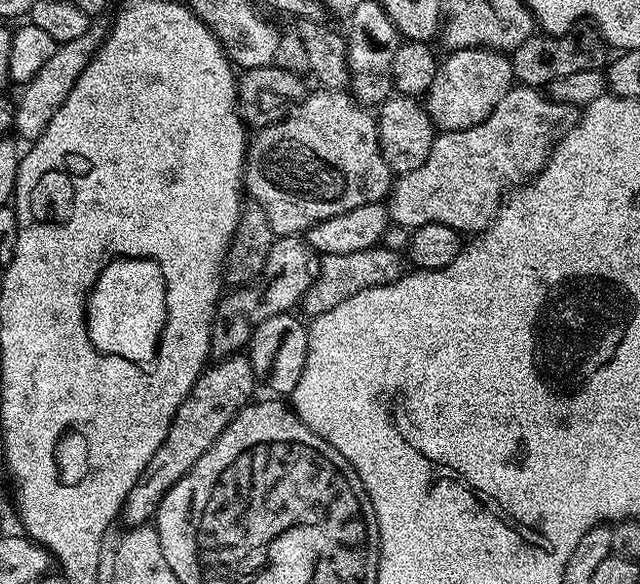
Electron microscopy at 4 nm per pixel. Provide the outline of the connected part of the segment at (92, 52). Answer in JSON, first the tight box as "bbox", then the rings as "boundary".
{"bbox":[14,23,105,142],"boundary":[[[93,23],[88,32],[82,34],[82,38],[74,38],[74,42],[59,45],[56,53],[47,60],[46,66],[42,66],[42,70],[38,70],[38,74],[34,74],[34,78],[29,84],[23,85],[21,92],[24,93],[20,96],[20,105],[17,103],[14,108],[14,128],[15,131],[20,131],[19,139],[21,141],[23,141],[22,139],[25,142],[36,140],[46,130],[46,126],[50,126],[50,118],[54,118],[54,114],[58,114],[58,110],[62,106],[62,102],[66,102],[70,90],[74,90],[82,70],[86,70],[86,66],[96,55],[105,35],[105,25]]]}

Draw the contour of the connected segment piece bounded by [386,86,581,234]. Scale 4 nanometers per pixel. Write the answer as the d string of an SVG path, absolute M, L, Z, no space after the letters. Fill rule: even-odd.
M509 87L508 93L494 106L494 110L478 126L466 130L440 132L432 143L430 154L418 170L396 176L392 190L386 197L388 219L405 230L427 224L450 226L461 234L479 234L496 219L500 205L509 190L515 190L533 180L543 169L552 150L565 134L580 121L581 109L552 99L538 88Z

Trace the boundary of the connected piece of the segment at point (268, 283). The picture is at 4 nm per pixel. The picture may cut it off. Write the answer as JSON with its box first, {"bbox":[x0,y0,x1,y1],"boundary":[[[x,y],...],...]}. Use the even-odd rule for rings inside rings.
{"bbox":[210,236,318,358],"boundary":[[[300,236],[275,237],[270,246],[264,275],[247,285],[236,286],[225,291],[216,305],[216,316],[212,320],[210,334],[211,355],[223,358],[247,349],[252,332],[266,318],[274,314],[292,312],[303,301],[306,290],[318,275],[318,253],[308,245],[307,239]]]}

